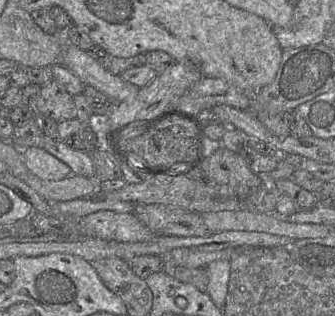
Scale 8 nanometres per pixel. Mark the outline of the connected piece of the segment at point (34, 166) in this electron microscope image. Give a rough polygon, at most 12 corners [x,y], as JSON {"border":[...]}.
{"border":[[42,148],[22,152],[27,169],[42,180],[74,174],[66,163]]}

